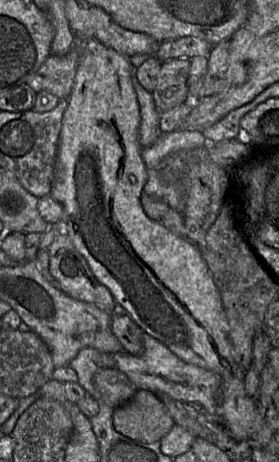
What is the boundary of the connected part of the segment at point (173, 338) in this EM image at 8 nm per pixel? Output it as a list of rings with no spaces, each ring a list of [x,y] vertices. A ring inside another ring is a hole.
[[[92,38],[87,41],[77,41],[76,47],[81,50],[74,84],[69,97],[67,107],[64,110],[59,136],[58,150],[55,160],[54,179],[50,196],[62,206],[61,229],[69,236],[76,250],[85,258],[96,279],[106,286],[127,315],[147,334],[159,340],[168,347],[176,356],[187,363],[215,372],[221,379],[221,403],[218,407],[218,416],[225,426],[240,424],[244,431],[257,434],[263,426],[262,414],[258,408],[256,399],[247,396],[244,388],[245,372],[237,365],[233,357],[232,344],[229,339],[229,323],[224,310],[220,293],[215,285],[211,273],[203,259],[199,249],[184,236],[179,236],[164,227],[161,222],[150,219],[141,205],[141,195],[147,180],[147,169],[142,159],[143,147],[139,143],[139,126],[141,122],[139,105],[136,92],[132,83],[134,67],[129,57],[126,57],[114,49],[103,45]]]

